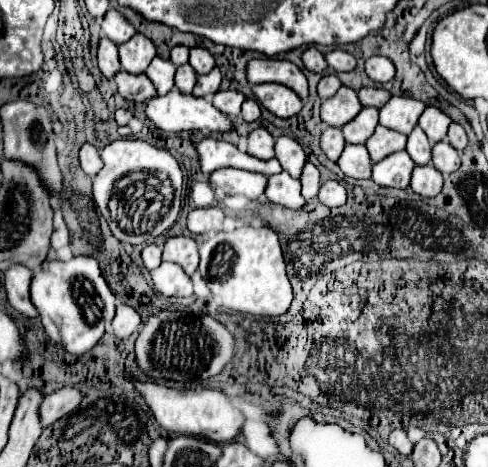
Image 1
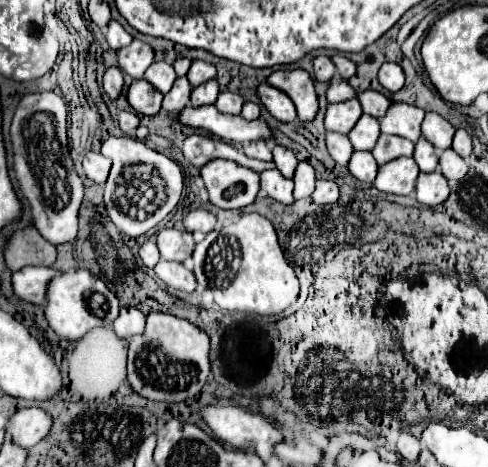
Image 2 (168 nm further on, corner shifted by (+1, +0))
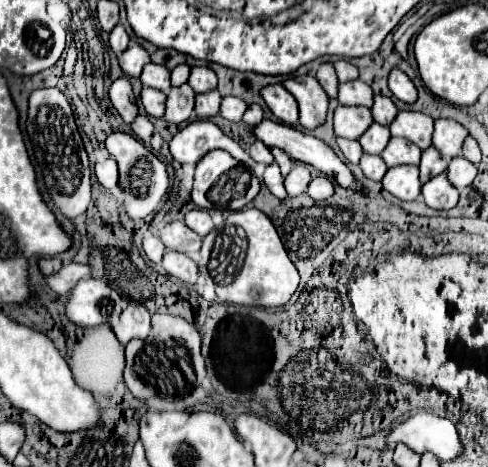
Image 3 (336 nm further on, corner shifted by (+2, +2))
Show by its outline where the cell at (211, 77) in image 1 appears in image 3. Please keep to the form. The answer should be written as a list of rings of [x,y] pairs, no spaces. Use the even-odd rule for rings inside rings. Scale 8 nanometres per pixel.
[[[211,91],[211,93],[197,95],[195,113],[197,113],[197,117],[201,117],[201,119],[215,117],[215,115],[219,115],[219,105],[221,105],[221,95],[219,95],[219,91]]]

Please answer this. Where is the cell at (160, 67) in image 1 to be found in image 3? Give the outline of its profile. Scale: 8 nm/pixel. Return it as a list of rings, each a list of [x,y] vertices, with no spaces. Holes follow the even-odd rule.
[[[155,63],[145,65],[145,69],[141,73],[141,81],[145,87],[153,87],[153,89],[159,89],[163,93],[167,93],[171,89],[169,69],[163,69],[163,65],[155,65]]]

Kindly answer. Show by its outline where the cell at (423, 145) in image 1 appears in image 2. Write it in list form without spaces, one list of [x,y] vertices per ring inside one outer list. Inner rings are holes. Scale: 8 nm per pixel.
[[[420,137],[414,145],[414,161],[418,163],[420,171],[430,173],[438,169],[438,151],[432,143],[428,143],[424,137]]]

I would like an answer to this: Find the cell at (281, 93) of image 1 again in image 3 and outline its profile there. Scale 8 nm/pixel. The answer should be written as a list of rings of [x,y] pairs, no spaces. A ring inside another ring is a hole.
[[[267,85],[261,91],[265,103],[273,111],[273,115],[287,125],[297,125],[299,111],[297,111],[297,101],[295,97],[283,87],[283,85]]]

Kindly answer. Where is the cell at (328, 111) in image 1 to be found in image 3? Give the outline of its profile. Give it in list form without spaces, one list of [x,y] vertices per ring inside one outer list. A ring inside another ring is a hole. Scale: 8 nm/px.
[[[339,105],[335,109],[335,133],[345,139],[359,139],[373,123],[371,109]]]

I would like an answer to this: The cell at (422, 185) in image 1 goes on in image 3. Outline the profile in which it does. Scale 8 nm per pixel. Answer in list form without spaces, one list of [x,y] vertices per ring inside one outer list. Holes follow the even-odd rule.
[[[441,173],[423,185],[423,199],[431,209],[453,209],[459,201],[459,191],[449,183],[447,175]]]

